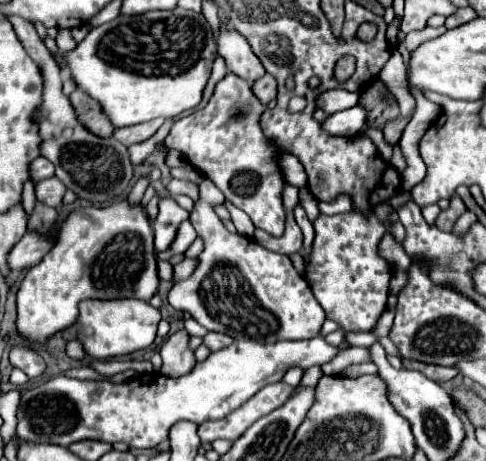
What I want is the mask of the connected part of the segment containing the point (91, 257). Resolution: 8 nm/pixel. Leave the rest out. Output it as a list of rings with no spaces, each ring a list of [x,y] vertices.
[[[127,201],[109,205],[105,209],[87,207],[73,211],[55,231],[55,245],[43,261],[27,271],[17,291],[17,331],[29,343],[45,345],[57,331],[73,325],[79,315],[79,301],[83,299],[119,299],[135,297],[149,301],[159,289],[159,275],[153,249],[153,229],[141,205],[131,207]]]

